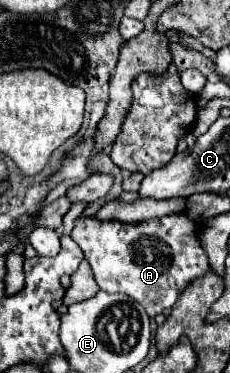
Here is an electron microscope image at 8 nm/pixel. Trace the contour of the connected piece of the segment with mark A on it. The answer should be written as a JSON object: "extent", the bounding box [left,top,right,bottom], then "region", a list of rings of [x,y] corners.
{"extent":[72,213,210,317],"region":[[[186,213],[164,215],[140,223],[124,223],[116,219],[100,221],[94,215],[80,215],[72,231],[72,239],[84,251],[94,279],[102,291],[126,293],[134,297],[150,317],[170,309],[178,295],[210,269],[208,255],[200,245],[200,223],[192,223]]]}

